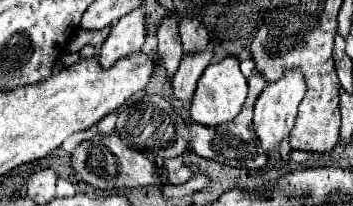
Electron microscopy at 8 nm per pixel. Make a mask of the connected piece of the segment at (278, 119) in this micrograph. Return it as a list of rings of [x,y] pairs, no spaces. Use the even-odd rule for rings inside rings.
[[[288,70],[280,80],[270,82],[258,96],[256,106],[254,106],[254,130],[256,130],[264,150],[268,150],[268,154],[272,152],[272,146],[278,146],[282,140],[288,138],[288,132],[292,130],[292,124],[296,120],[298,106],[300,106],[304,94],[306,94],[304,74],[300,70]]]

